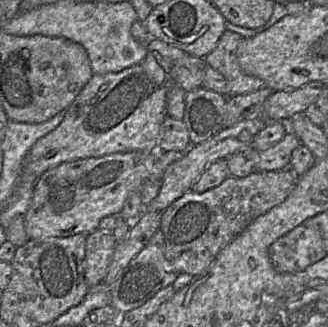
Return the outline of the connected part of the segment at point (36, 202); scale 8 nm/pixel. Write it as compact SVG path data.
M138 151L118 152L118 153L104 155L101 157L85 158L76 161L65 162L56 166L53 169L46 171L36 182L29 209L24 215L25 231L29 240L61 238L61 237L69 237L76 234L87 235L89 233L92 233L98 228L100 220L103 219L104 217L111 215L115 216L120 215L124 206L124 202L127 199L127 197L134 191L140 191L144 182L148 180L161 181L166 167L179 155L182 154L163 154L162 152L158 151L157 152L138 152Z

